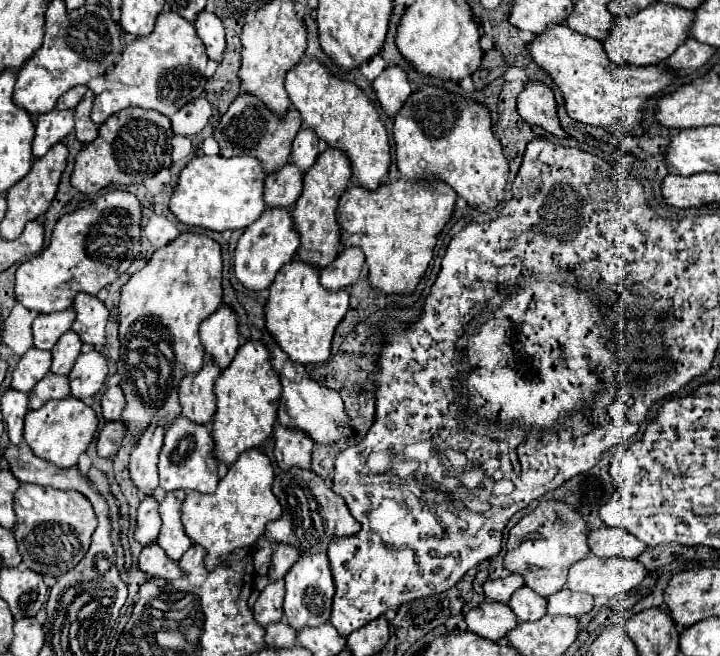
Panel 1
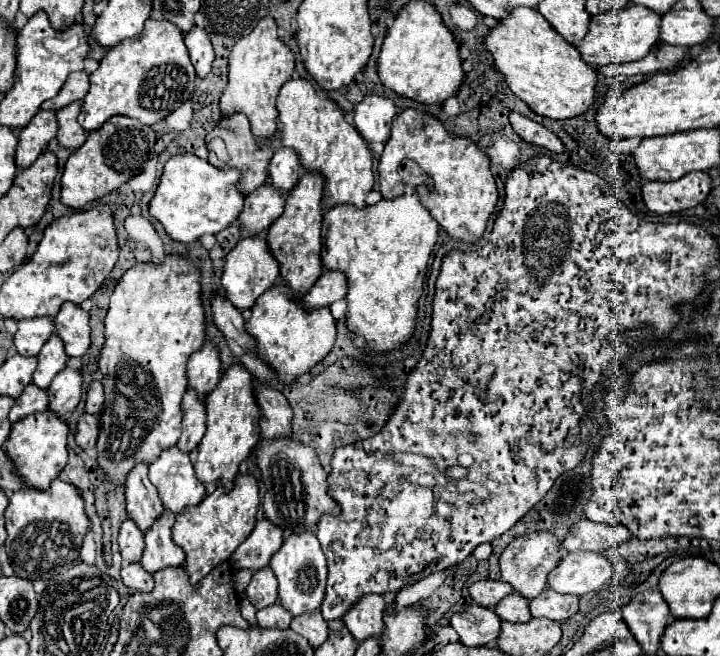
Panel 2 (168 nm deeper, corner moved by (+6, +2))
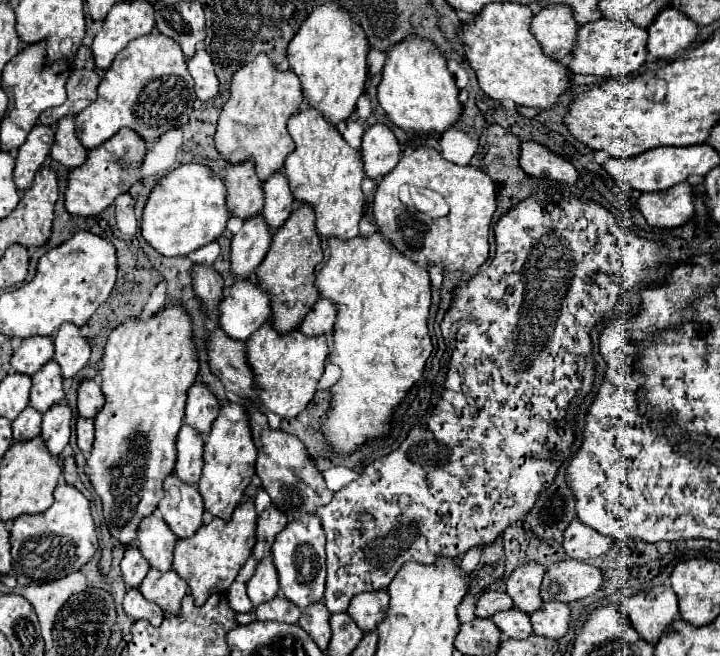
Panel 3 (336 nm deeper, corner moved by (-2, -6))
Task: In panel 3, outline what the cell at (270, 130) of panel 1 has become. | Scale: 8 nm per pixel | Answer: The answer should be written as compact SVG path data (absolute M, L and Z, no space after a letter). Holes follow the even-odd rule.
M242 163L242 167L228 167L224 185L228 191L226 207L232 217L250 219L262 213L262 183L258 183L250 163Z

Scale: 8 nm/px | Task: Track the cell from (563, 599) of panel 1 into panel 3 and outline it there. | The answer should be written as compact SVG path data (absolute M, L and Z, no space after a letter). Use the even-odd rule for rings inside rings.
M558 601L542 603L542 607L530 615L530 621L532 621L534 635L542 635L548 639L560 639L568 631L570 607Z

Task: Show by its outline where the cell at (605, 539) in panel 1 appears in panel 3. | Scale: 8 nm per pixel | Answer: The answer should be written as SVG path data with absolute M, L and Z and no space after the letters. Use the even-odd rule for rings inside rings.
M574 519L564 531L564 551L570 559L590 559L604 555L612 547L614 539L586 527L578 519Z

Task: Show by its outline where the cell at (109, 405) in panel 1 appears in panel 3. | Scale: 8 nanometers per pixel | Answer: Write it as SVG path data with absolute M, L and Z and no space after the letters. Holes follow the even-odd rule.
M84 379L78 387L78 401L76 401L76 407L78 407L78 413L82 417L94 417L96 411L102 409L102 391L100 391L100 385L94 381L94 379Z

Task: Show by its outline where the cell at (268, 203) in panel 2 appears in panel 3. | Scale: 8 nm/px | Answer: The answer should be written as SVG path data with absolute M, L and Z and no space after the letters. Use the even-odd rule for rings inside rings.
M262 215L246 219L242 229L232 237L230 245L230 275L236 281L252 279L256 267L266 257L272 243L272 231L266 227Z

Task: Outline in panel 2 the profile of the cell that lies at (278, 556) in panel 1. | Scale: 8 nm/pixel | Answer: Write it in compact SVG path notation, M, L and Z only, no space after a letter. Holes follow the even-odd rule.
M268 519L256 523L250 537L232 555L232 565L236 569L264 569L270 565L272 555L282 547L282 529L274 527Z

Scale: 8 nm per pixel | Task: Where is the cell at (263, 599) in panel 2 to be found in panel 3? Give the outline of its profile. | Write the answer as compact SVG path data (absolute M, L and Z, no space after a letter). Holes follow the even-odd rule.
M264 557L256 563L256 571L250 577L250 581L246 583L248 589L248 597L252 601L254 607L258 607L264 601L274 599L274 595L278 595L280 587L278 587L278 575L274 571L274 563L270 557Z

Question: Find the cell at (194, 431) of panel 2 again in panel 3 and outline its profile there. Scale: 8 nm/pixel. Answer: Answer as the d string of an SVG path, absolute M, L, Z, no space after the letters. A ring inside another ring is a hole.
M182 425L176 441L176 467L174 475L188 483L196 485L200 481L200 471L202 471L202 455L204 455L204 439L198 439L186 425Z

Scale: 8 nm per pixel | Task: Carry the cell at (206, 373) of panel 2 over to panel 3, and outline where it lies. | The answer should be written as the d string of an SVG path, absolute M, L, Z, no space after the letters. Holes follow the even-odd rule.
M196 381L188 389L184 423L194 427L202 437L206 437L210 433L214 419L218 417L218 411L220 411L220 407L218 407L216 397L208 391L208 387L204 387L200 381Z

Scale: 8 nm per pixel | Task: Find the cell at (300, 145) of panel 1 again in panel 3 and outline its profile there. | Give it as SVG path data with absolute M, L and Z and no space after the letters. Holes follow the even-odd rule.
M282 171L278 175L274 175L274 179L268 179L264 183L264 209L262 209L262 217L266 219L268 227L272 231L280 229L284 225L284 221L290 217L292 209L294 209L294 197L290 195L290 187L286 183L286 175L282 175Z

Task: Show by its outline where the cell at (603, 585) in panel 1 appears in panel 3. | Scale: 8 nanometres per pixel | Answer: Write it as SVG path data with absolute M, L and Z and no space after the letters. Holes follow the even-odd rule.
M564 559L544 575L540 595L544 601L578 601L594 595L604 583L602 571L582 561Z

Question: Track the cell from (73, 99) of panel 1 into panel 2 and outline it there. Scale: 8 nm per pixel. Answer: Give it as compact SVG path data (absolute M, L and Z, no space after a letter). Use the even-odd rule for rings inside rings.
M78 71L78 75L70 75L70 79L64 83L62 91L54 99L48 99L46 103L42 103L42 109L58 111L60 107L70 105L72 101L84 99L86 93L88 93L88 75L86 71Z

